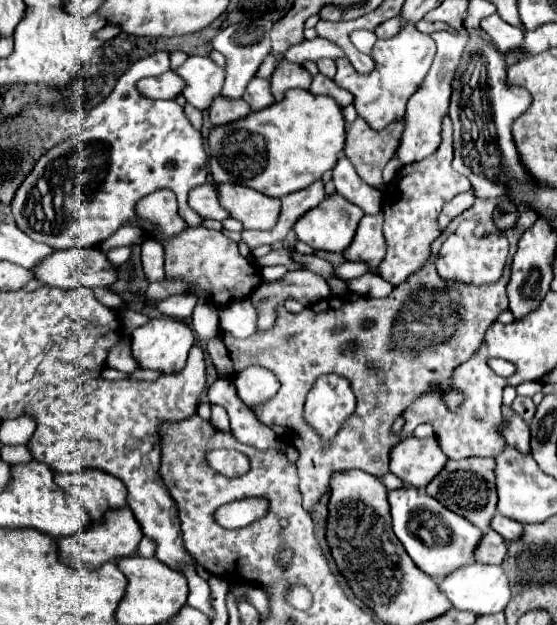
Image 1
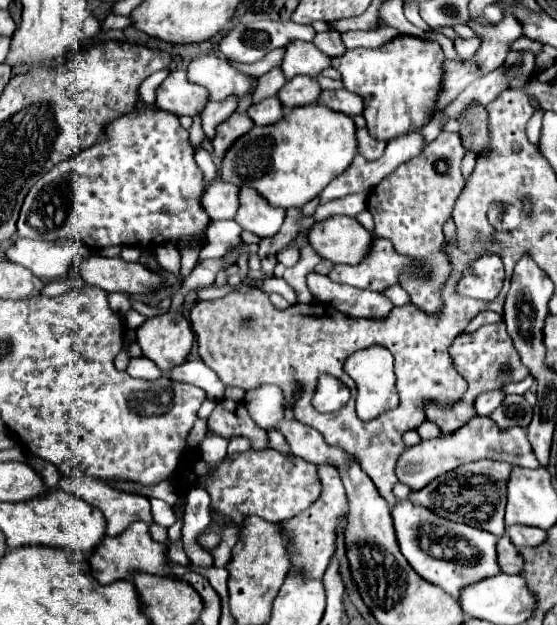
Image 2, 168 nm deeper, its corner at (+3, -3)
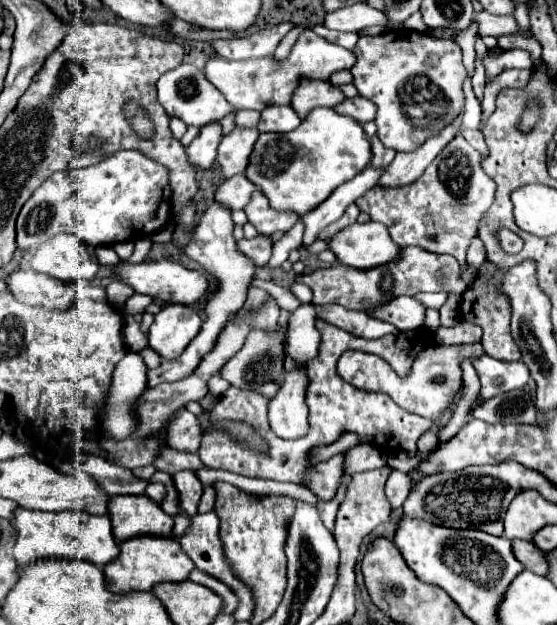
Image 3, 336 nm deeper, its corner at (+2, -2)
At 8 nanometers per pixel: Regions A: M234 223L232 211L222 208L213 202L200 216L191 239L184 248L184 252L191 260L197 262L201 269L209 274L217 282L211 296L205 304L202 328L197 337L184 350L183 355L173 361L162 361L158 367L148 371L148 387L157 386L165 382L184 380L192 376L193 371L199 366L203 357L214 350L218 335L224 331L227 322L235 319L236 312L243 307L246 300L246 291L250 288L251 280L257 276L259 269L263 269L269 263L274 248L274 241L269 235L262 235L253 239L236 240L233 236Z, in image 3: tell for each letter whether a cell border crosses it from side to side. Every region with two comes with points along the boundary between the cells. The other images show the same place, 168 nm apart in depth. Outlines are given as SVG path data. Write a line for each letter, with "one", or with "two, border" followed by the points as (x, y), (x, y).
A: two, border (237, 240), (236, 245), (259, 268)

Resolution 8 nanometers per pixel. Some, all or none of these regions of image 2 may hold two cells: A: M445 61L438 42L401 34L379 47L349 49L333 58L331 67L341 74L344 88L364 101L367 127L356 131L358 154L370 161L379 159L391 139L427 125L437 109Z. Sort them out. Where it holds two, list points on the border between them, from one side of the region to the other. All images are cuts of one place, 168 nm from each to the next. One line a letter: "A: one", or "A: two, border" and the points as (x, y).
A: two, border (366, 127), (367, 132), (372, 137), (386, 142)

